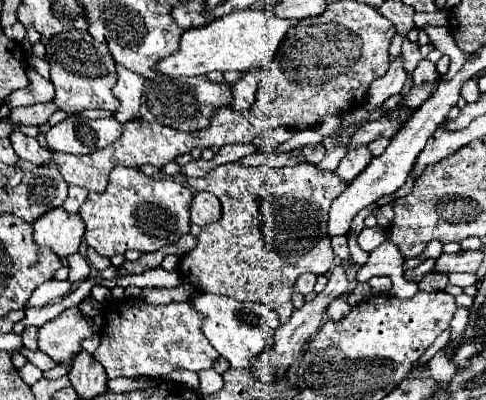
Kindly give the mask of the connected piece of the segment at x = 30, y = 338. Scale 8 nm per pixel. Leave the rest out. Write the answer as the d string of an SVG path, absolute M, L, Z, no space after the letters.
M27 326L21 334L23 338L23 346L31 348L31 350L37 350L37 328L35 326Z

